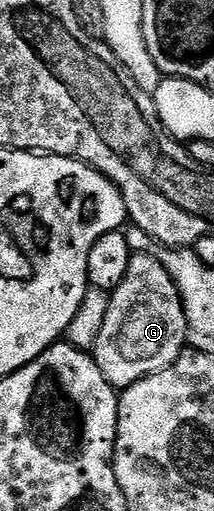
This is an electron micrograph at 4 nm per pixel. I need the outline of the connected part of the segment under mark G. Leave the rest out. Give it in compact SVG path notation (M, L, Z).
M154 252L135 253L129 263L129 271L125 271L125 279L121 279L121 283L110 294L105 323L101 323L101 331L97 335L93 356L97 367L101 367L101 375L105 375L105 379L109 379L116 390L125 390L133 383L172 365L183 354L188 341L187 312L169 271Z

